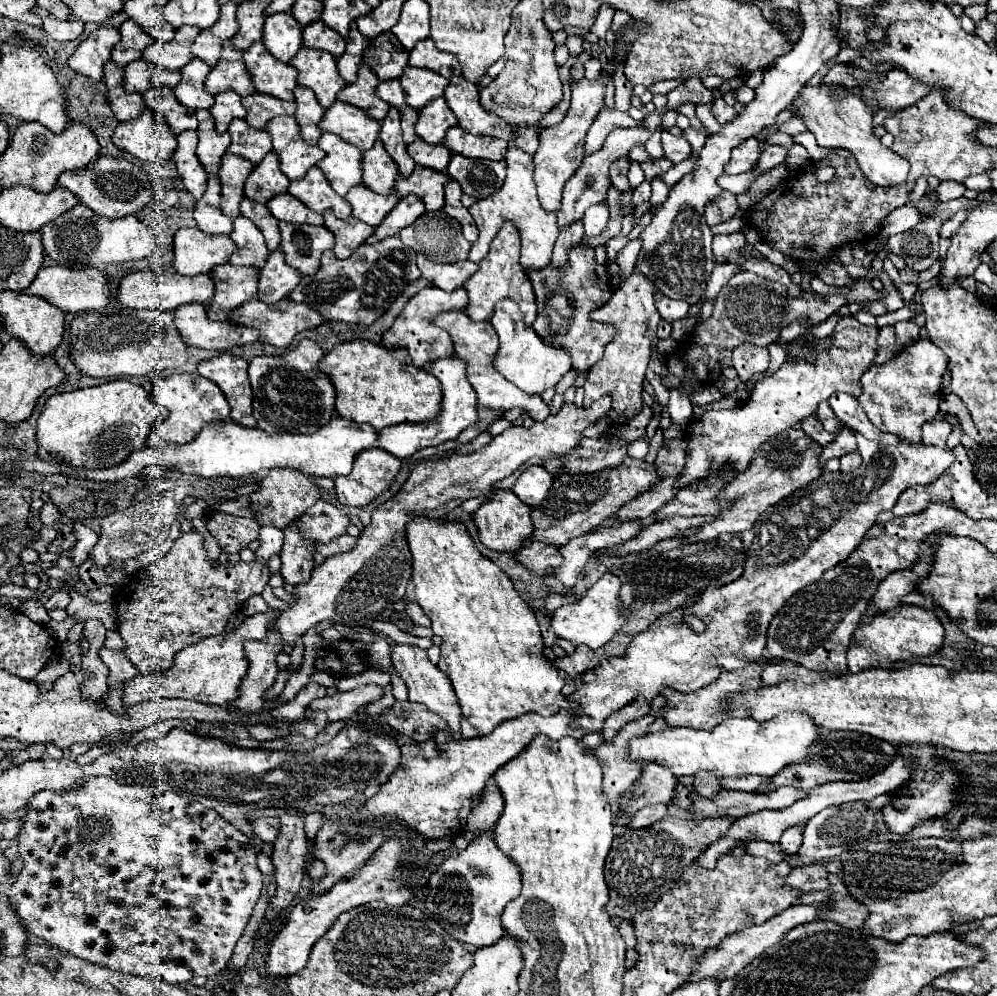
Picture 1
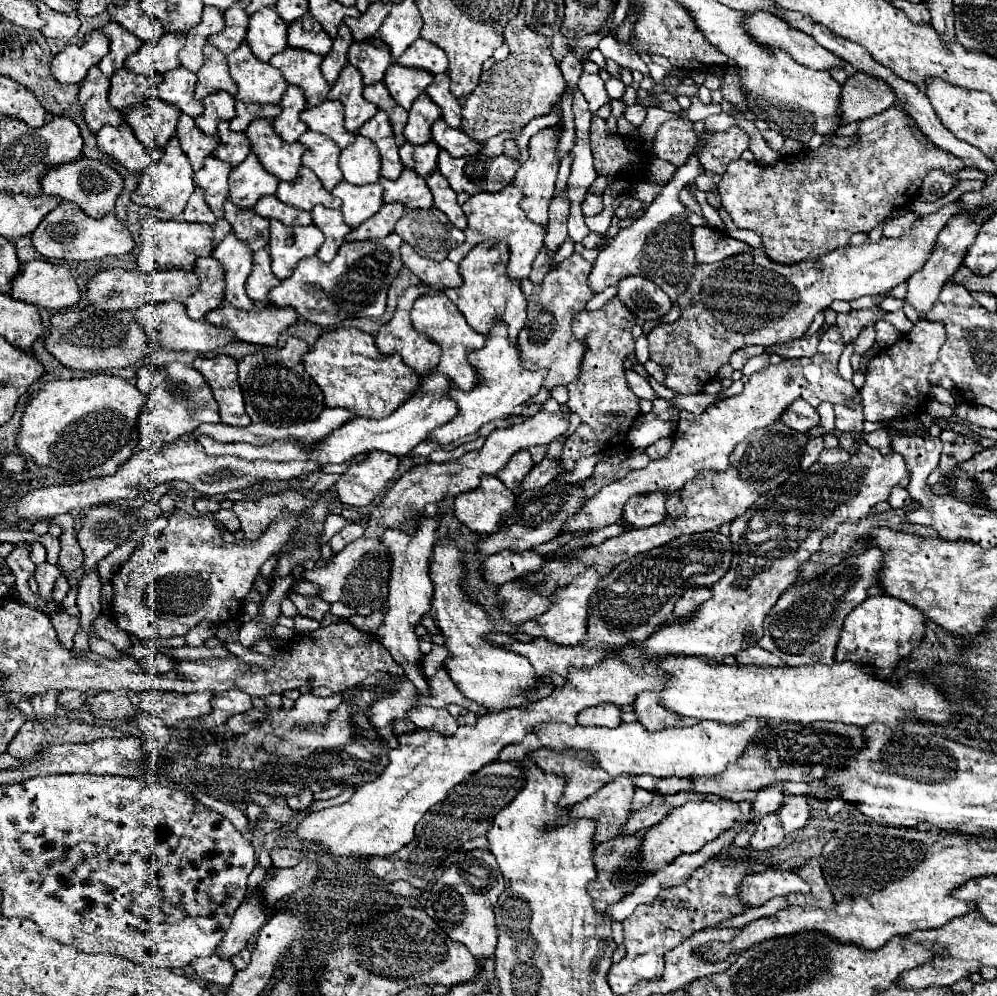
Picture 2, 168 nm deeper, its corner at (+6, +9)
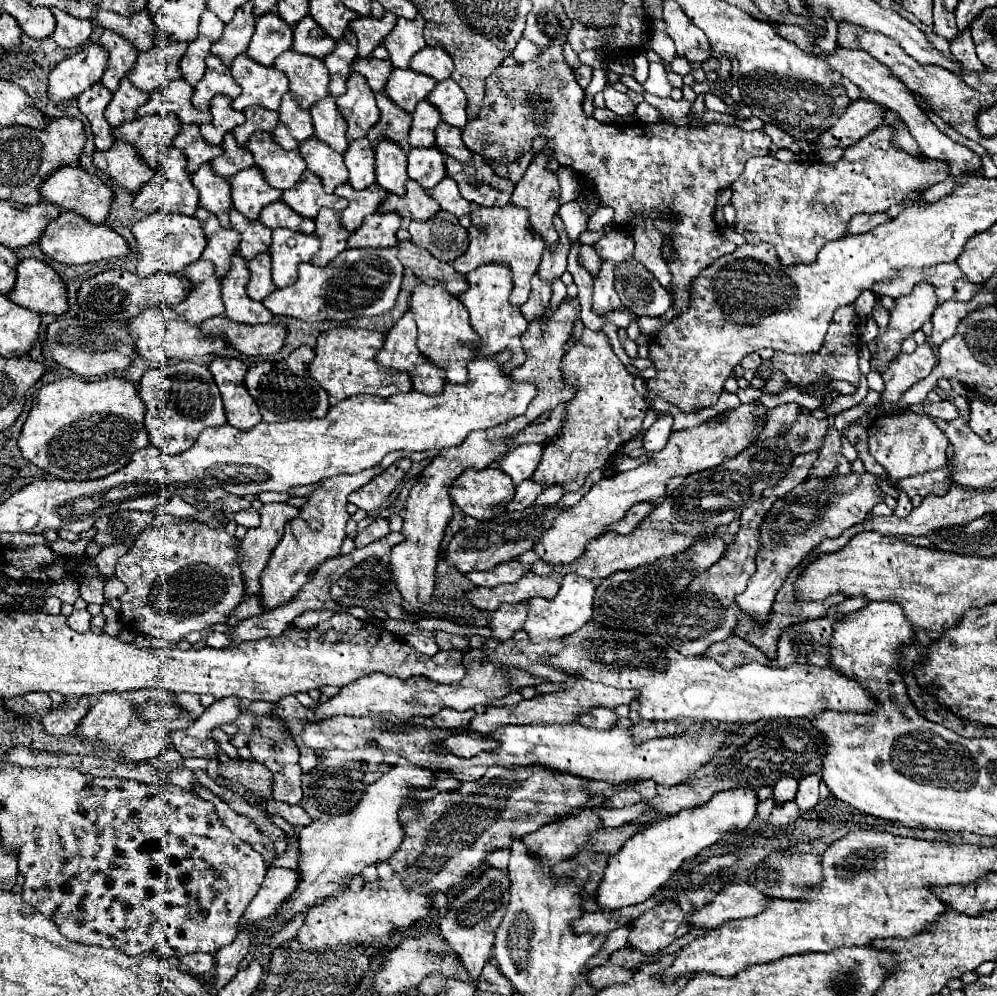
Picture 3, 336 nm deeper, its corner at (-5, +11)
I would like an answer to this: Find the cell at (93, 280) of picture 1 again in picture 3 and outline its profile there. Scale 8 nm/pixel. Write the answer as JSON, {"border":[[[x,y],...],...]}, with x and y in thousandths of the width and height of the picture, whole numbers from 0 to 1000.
{"border":[[[35,259],[19,263],[17,285],[9,299],[39,315],[65,315],[69,311],[65,283],[53,267]]]}

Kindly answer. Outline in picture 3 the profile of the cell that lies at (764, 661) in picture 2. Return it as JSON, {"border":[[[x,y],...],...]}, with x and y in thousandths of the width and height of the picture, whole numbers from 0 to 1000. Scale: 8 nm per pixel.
{"border":[[[733,637],[731,643],[725,643],[725,645],[711,649],[707,653],[707,659],[719,663],[725,671],[741,669],[741,659],[747,663],[759,663],[763,667],[773,667],[773,663],[761,651],[757,651],[755,647],[751,647],[747,643],[741,645],[741,639],[737,639],[737,637]]]}

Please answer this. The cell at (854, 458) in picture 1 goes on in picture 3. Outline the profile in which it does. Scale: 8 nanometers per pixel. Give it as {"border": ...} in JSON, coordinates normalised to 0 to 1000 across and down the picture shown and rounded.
{"border":[[[831,428],[831,434],[827,438],[827,446],[823,448],[821,460],[817,462],[811,478],[831,478],[831,476],[852,476],[854,474],[854,464],[846,458],[846,448],[844,448],[844,436],[838,428]]]}

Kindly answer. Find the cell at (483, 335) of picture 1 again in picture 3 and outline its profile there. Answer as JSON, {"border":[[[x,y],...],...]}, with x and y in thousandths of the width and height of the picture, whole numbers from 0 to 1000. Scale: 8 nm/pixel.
{"border":[[[420,285],[414,291],[410,309],[416,315],[416,323],[420,329],[418,347],[420,351],[438,367],[444,367],[448,373],[448,384],[454,386],[466,386],[468,384],[468,365],[476,355],[476,349],[482,345],[480,335],[472,329],[470,313],[460,303],[458,297],[452,297],[450,293],[444,293],[440,287],[428,287]]]}

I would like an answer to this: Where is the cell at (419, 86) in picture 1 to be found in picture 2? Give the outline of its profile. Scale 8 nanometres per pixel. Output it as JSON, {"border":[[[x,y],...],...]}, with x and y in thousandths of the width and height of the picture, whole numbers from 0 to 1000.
{"border":[[[391,64],[385,76],[385,86],[389,88],[391,96],[403,106],[411,108],[413,102],[429,88],[435,80],[433,74],[425,74],[425,70],[409,70],[401,64]]]}

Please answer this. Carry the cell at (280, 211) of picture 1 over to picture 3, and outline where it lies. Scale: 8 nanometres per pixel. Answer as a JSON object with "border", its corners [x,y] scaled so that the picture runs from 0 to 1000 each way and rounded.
{"border":[[[284,201],[268,205],[268,209],[264,209],[260,221],[270,227],[270,229],[292,229],[298,233],[316,233],[316,221],[308,221],[304,217],[296,217],[296,213],[292,213],[292,209],[288,209],[288,205],[284,205]]]}

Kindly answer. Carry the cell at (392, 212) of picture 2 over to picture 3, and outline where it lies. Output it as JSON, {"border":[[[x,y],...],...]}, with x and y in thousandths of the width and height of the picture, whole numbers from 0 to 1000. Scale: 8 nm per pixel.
{"border":[[[376,213],[368,217],[360,231],[350,237],[350,249],[386,249],[396,247],[396,233],[402,229],[402,217],[398,213]]]}

